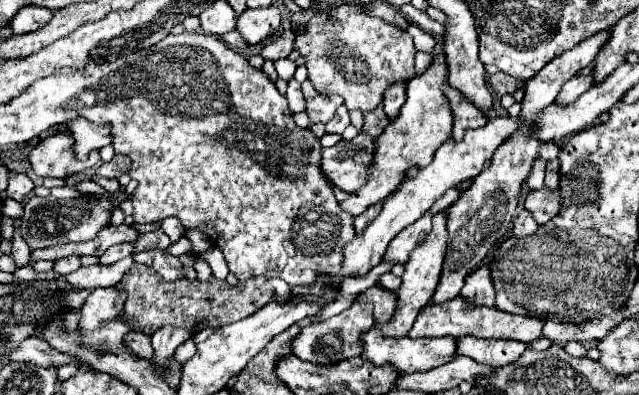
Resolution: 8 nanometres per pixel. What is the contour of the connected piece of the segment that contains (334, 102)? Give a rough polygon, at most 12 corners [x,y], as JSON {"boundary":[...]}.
{"boundary":[[309,80],[301,84],[313,124],[327,124],[343,104],[341,96],[321,96]]}

